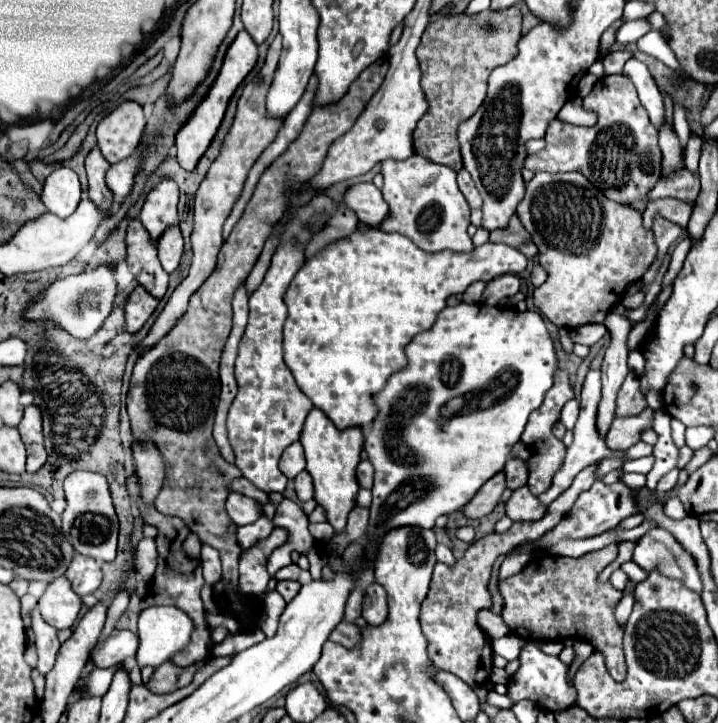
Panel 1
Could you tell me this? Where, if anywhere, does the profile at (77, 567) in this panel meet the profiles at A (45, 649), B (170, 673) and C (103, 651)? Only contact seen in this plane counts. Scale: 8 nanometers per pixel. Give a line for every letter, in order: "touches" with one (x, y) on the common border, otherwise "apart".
A: apart
B: apart
C: apart

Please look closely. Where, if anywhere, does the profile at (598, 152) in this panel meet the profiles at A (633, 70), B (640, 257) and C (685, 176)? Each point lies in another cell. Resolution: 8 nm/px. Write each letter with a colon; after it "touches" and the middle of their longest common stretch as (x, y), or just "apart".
A: touches (640, 100)
B: touches (590, 182)
C: touches (652, 189)

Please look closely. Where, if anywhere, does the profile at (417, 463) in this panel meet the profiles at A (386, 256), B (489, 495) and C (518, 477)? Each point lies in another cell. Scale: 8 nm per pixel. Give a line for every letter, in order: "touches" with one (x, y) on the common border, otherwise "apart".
A: touches (400, 369)
B: touches (479, 488)
C: touches (506, 463)

